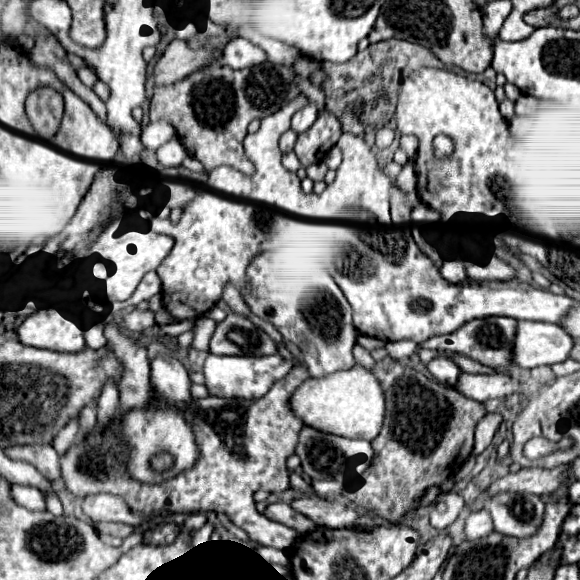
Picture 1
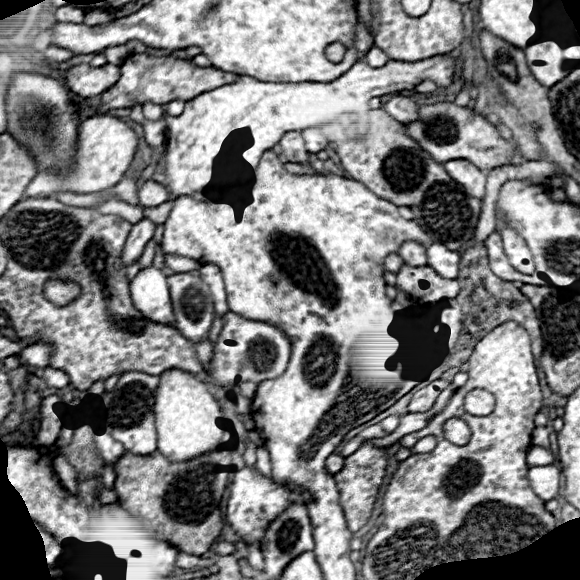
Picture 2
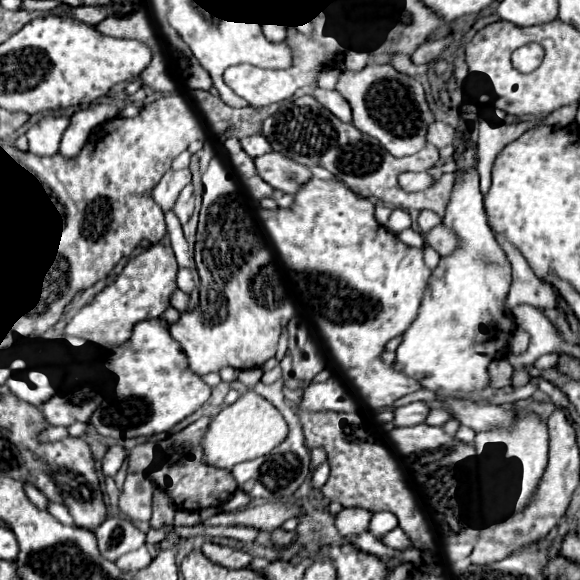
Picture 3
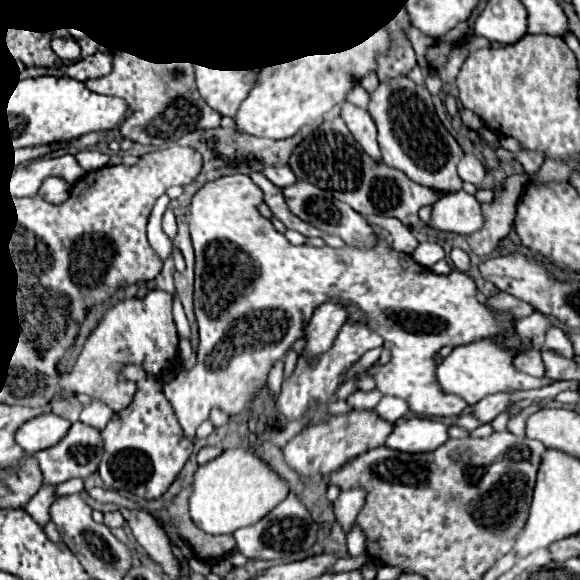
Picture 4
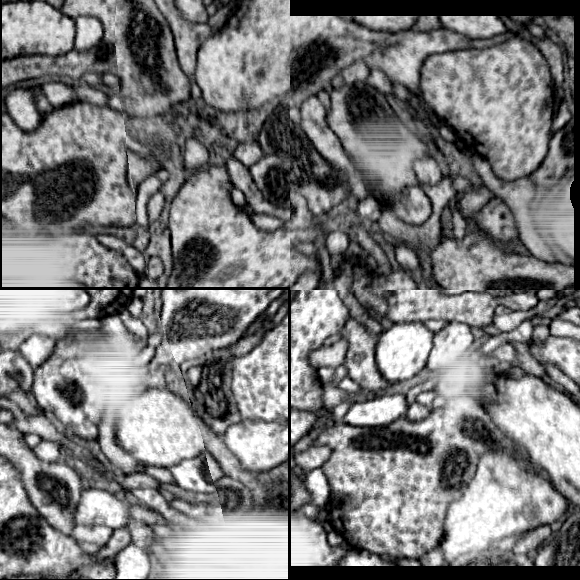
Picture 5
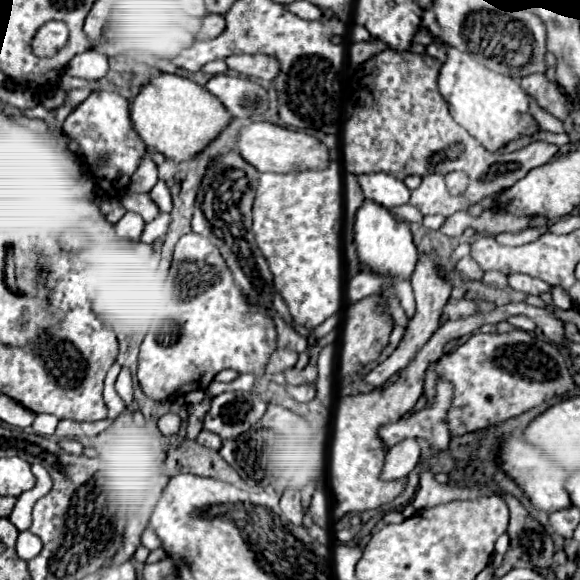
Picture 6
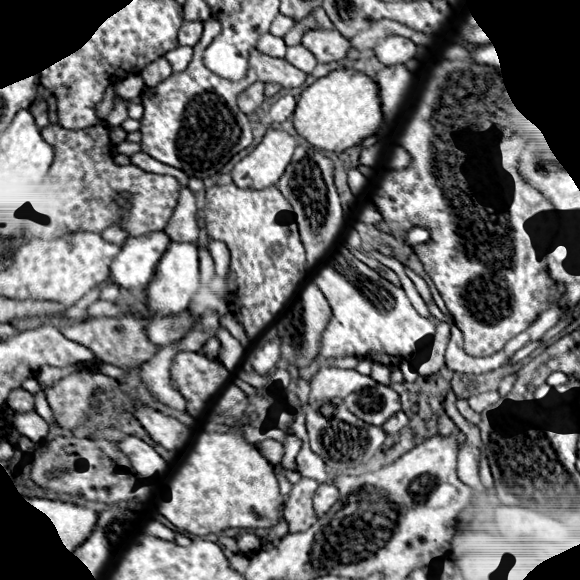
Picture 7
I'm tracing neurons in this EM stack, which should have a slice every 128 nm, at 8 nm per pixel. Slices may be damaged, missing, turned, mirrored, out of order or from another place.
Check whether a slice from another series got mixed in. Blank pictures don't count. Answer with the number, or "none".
none

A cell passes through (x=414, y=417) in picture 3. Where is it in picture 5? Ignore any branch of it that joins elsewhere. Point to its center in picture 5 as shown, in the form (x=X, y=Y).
(x=450, y=343)

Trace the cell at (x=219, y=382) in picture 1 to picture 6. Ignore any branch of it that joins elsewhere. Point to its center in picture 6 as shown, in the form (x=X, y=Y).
(x=381, y=186)

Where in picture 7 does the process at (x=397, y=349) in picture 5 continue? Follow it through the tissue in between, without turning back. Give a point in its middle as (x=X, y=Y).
(x=176, y=282)

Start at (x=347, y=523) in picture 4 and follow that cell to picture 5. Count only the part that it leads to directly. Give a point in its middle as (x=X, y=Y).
(x=311, y=458)

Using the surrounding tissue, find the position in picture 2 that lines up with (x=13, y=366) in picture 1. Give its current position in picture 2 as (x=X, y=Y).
(x=71, y=124)

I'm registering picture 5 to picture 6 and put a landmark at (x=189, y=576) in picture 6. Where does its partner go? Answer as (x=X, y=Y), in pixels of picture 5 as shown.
(x=241, y=0)

